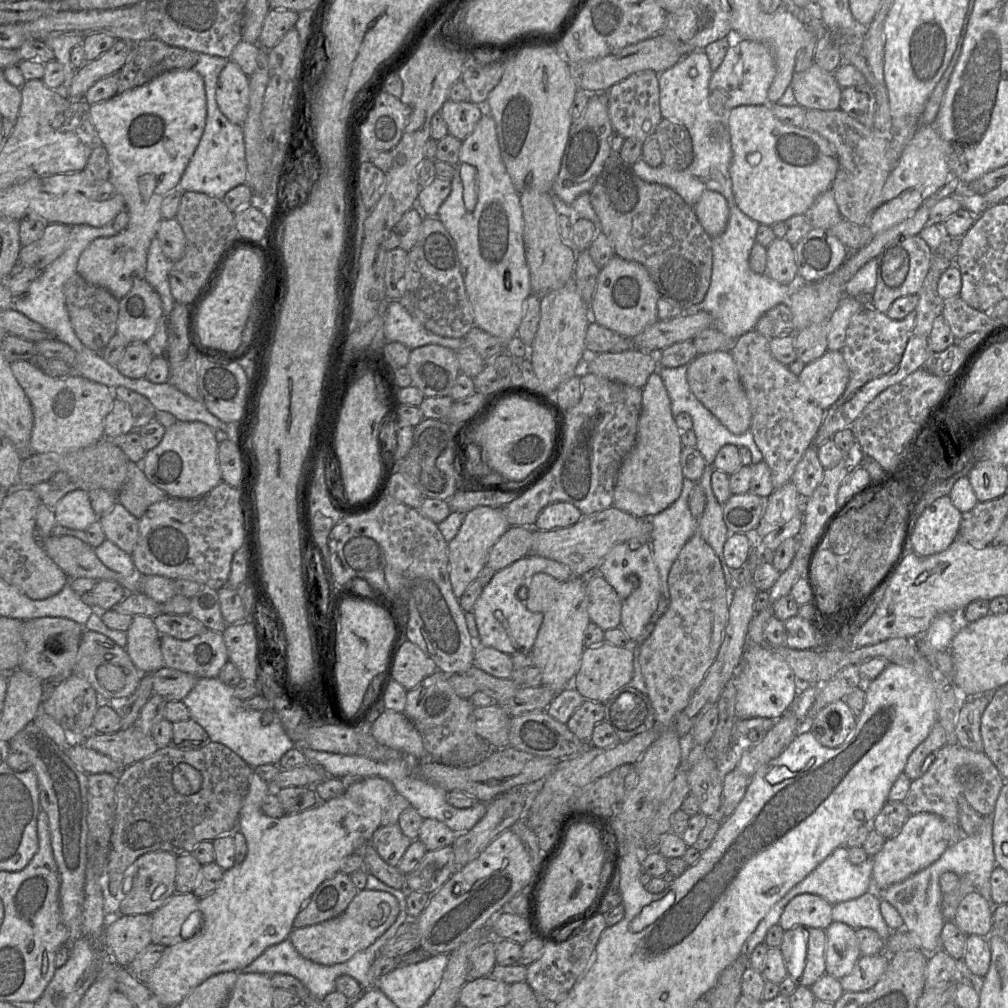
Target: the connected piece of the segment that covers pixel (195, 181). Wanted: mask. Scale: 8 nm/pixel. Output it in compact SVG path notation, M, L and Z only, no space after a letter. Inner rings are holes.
M205 53L198 54L193 69L202 76L205 84L207 98L206 124L195 153L174 190L200 192L223 199L228 191L246 182L247 162L243 126L228 120L221 112L216 100L218 77L229 60Z

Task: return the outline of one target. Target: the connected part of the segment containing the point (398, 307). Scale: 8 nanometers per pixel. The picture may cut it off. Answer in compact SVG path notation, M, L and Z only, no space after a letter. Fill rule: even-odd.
M399 300L388 303L384 336L386 341L400 342L409 349L437 344L457 351L465 343L465 336L463 338L443 337L426 330L416 318L408 313Z

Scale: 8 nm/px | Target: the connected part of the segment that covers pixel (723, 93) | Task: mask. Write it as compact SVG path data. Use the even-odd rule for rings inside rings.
M734 38L734 45L731 46L721 65L713 72L709 82L711 94L715 94L723 103L726 113L733 108L743 105L765 105L768 103L768 90L776 74L776 64L770 49L763 43Z

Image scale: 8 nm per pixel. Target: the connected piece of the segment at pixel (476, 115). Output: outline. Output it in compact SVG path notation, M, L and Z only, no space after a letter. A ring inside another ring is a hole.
M447 100L440 110L447 124L448 134L463 141L473 133L480 118L487 114L483 104L475 104L471 101L455 102Z

